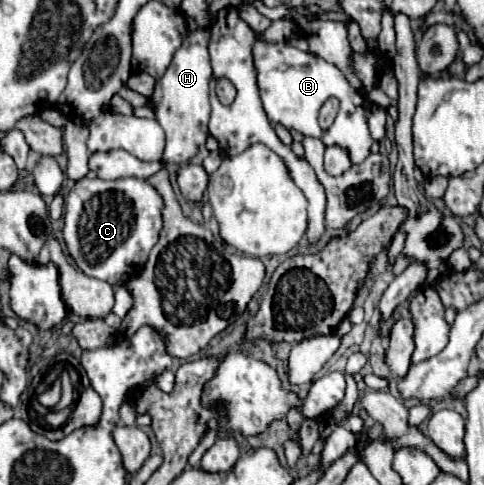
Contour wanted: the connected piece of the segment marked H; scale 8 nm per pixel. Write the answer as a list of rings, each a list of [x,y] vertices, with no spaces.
[[[197,29],[187,33],[181,47],[175,51],[171,65],[165,75],[157,81],[155,93],[151,97],[151,107],[155,119],[167,135],[167,145],[163,153],[165,163],[187,163],[199,151],[199,143],[209,137],[209,79],[211,79],[211,57],[209,57],[209,31]]]

